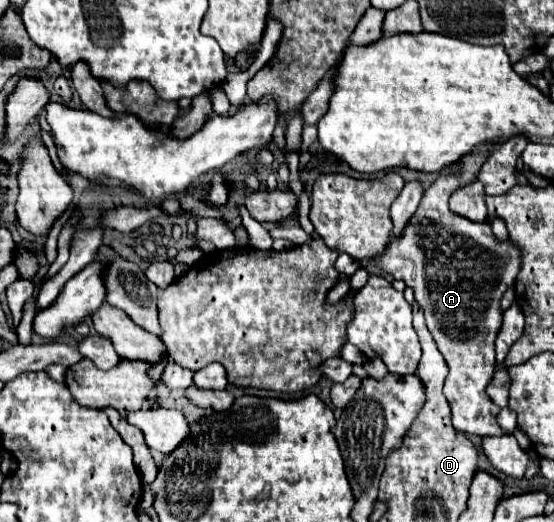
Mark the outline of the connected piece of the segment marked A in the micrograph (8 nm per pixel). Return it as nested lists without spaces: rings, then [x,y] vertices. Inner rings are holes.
[[[489,142],[481,144],[461,160],[459,172],[441,174],[425,190],[421,206],[405,224],[401,236],[393,236],[385,250],[371,258],[377,268],[389,272],[393,278],[401,278],[415,290],[415,300],[425,312],[427,328],[449,366],[445,396],[451,406],[453,426],[475,436],[503,434],[497,424],[501,408],[485,394],[485,386],[495,374],[495,338],[503,316],[499,300],[505,286],[513,286],[521,258],[517,246],[509,244],[509,240],[497,242],[493,238],[489,222],[471,222],[451,212],[447,200],[461,184],[475,180],[491,148]]]

